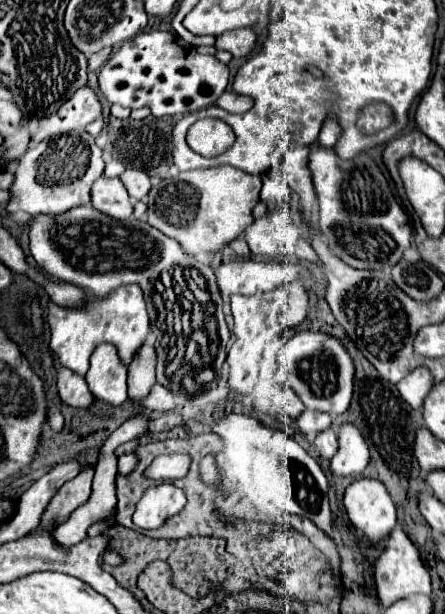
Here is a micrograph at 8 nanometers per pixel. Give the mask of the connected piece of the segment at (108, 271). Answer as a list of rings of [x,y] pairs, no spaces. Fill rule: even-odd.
[[[77,206],[77,208],[73,208],[73,210],[65,212],[65,214],[59,214],[59,216],[41,216],[41,218],[37,216],[37,218],[33,218],[31,220],[29,238],[31,238],[31,246],[29,246],[31,248],[31,256],[35,258],[35,262],[41,266],[41,270],[47,276],[51,276],[51,278],[55,278],[59,282],[65,282],[65,284],[75,284],[79,288],[87,288],[95,298],[107,298],[107,294],[111,294],[119,286],[127,286],[127,284],[139,284],[141,286],[141,290],[145,294],[145,302],[147,302],[147,312],[149,312],[149,318],[151,318],[151,332],[155,334],[157,382],[161,386],[171,388],[173,392],[179,392],[183,396],[191,396],[193,398],[193,396],[199,396],[201,392],[205,392],[205,390],[209,390],[209,388],[213,388],[217,384],[219,374],[221,374],[221,368],[223,368],[223,362],[225,362],[225,356],[227,356],[227,342],[229,342],[229,336],[231,334],[229,334],[229,328],[225,324],[225,316],[223,316],[223,310],[221,310],[221,298],[213,298],[213,296],[221,296],[221,294],[219,294],[219,288],[217,288],[217,282],[215,282],[215,274],[213,274],[213,270],[209,266],[199,264],[193,256],[187,256],[175,240],[167,238],[157,228],[149,226],[147,222],[141,222],[141,220],[123,220],[123,222],[121,220],[113,220],[113,218],[97,212],[91,206]],[[203,370],[209,370],[211,376],[205,376]]]

